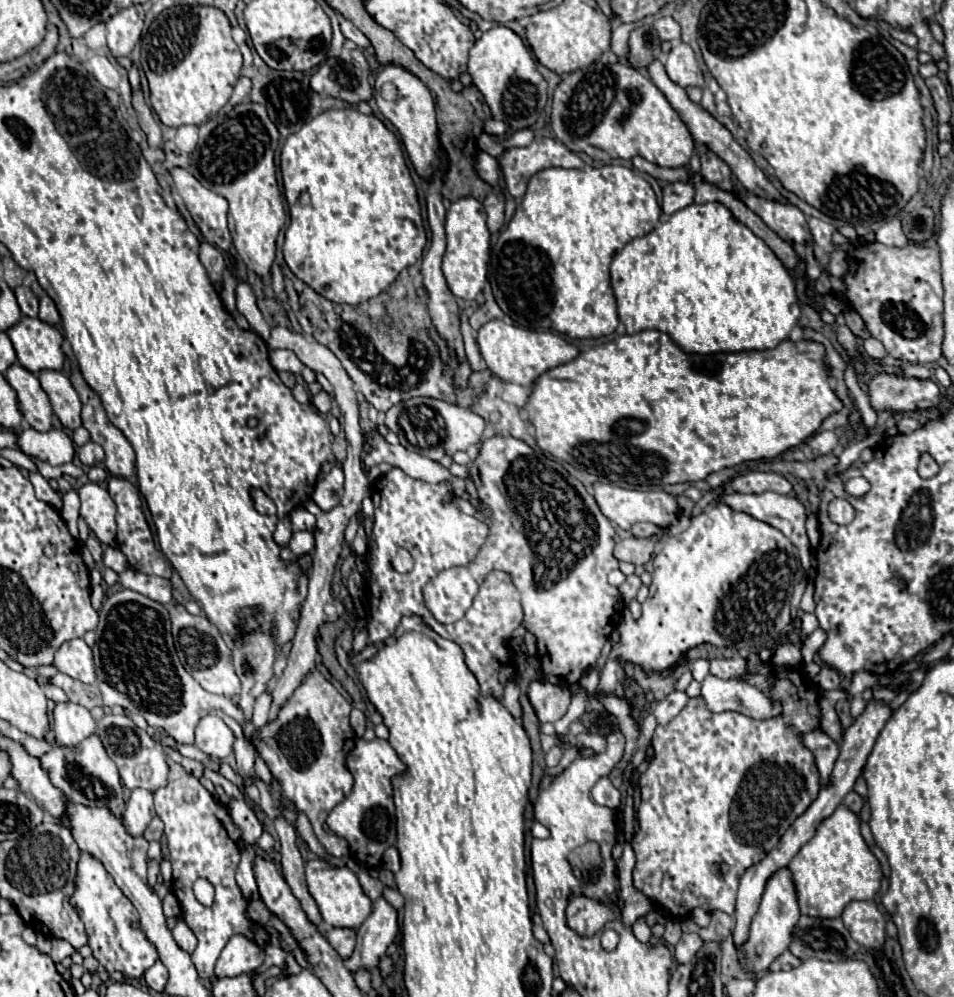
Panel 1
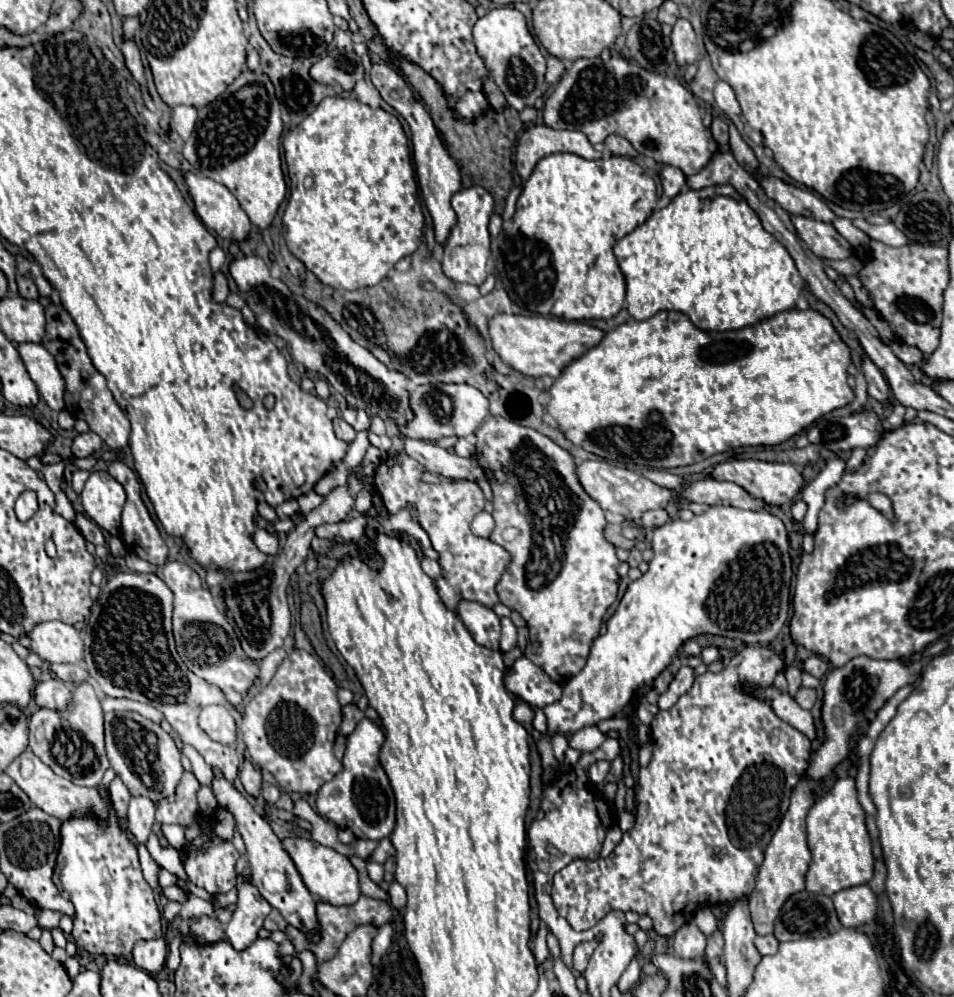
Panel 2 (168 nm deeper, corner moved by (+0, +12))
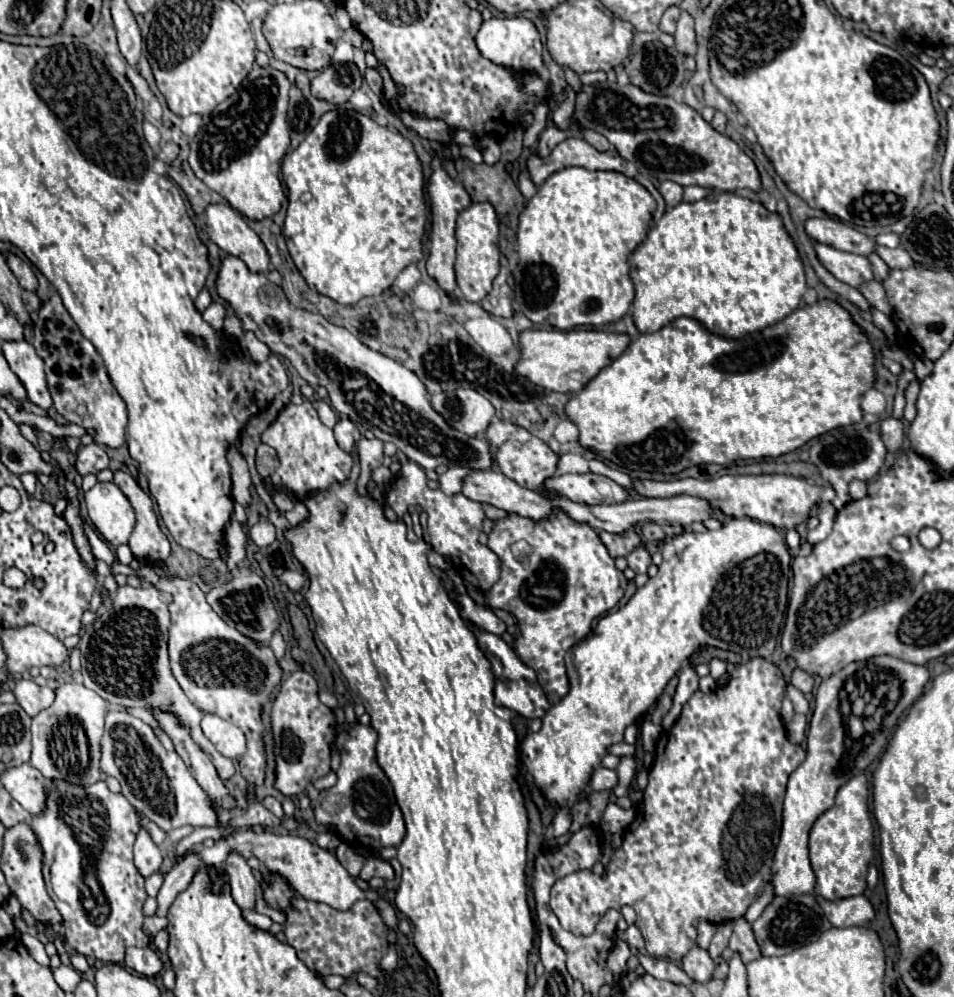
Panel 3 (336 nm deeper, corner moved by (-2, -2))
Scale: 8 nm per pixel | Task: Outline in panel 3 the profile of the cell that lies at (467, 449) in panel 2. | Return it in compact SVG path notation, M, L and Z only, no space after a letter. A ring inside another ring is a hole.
M450 467L444 475L440 475L440 489L446 495L454 495L462 489L462 479L468 473L466 467Z

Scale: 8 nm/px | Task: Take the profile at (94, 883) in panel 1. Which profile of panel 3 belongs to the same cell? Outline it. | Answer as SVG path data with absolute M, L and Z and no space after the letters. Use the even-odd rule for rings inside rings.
M104 781L94 783L92 787L50 783L48 811L32 819L32 829L40 839L44 857L52 857L52 891L56 895L56 907L64 919L66 945L72 951L102 963L124 963L124 953L128 947L148 947L152 943L152 939L144 933L142 905L148 899L144 891L144 877L132 859L132 845L136 831L140 829L140 817L124 795L112 793Z

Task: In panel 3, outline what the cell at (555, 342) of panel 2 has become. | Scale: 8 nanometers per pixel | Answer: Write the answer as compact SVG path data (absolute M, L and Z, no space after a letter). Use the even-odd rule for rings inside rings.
M528 329L520 333L520 349L522 355L516 361L514 369L518 375L526 377L530 383L544 387L548 391L560 393L578 393L596 371L606 367L616 355L628 347L628 335L612 333L599 329Z

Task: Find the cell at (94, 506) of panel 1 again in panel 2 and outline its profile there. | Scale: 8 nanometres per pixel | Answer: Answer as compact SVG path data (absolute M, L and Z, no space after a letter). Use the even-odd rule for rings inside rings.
M92 471L82 493L86 513L110 535L120 535L120 513L126 503L122 485L108 471Z

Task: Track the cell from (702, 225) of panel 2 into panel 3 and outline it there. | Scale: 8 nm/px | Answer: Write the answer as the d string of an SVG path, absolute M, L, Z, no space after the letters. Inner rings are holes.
M722 191L696 203L680 203L664 213L658 225L650 229L646 241L630 253L628 265L636 287L632 317L642 333L658 331L678 317L692 317L710 333L726 339L742 339L796 311L808 289L800 255L786 233L780 215L770 213L758 201Z

